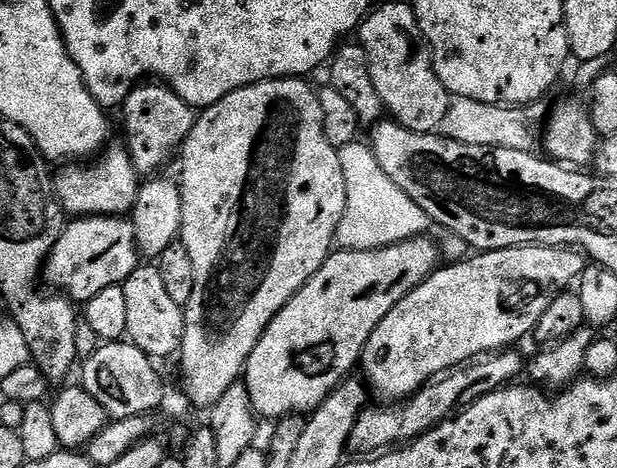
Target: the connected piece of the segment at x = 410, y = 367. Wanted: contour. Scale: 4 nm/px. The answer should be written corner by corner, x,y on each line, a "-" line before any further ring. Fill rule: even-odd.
526,244
471,254
446,266
436,268
425,282
405,294
405,298
381,318
365,346
362,375
370,391
374,395
376,392
383,399
380,401
388,405
410,400
436,378
476,358
510,349
518,340
534,333
541,322
541,314
549,310
553,298
578,281
589,267
589,260
578,248
-
523,283
532,284
539,291
539,297
525,301
520,312
507,308
511,295

